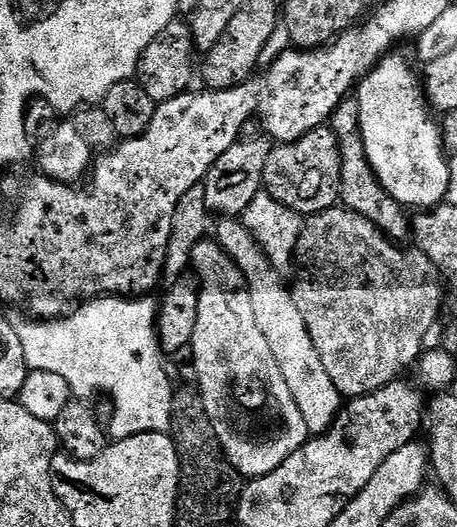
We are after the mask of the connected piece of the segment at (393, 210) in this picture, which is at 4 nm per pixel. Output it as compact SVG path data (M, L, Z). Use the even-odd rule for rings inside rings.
M348 97L344 99L339 104L339 108L332 113L329 126L339 142L339 152L341 153L339 197L342 206L346 207L348 211L365 217L378 231L383 232L392 241L403 241L399 239L408 238L408 212L403 204L396 201L383 188L381 181L375 175L375 170L371 168L367 160L365 141L361 137L361 109L358 98Z

